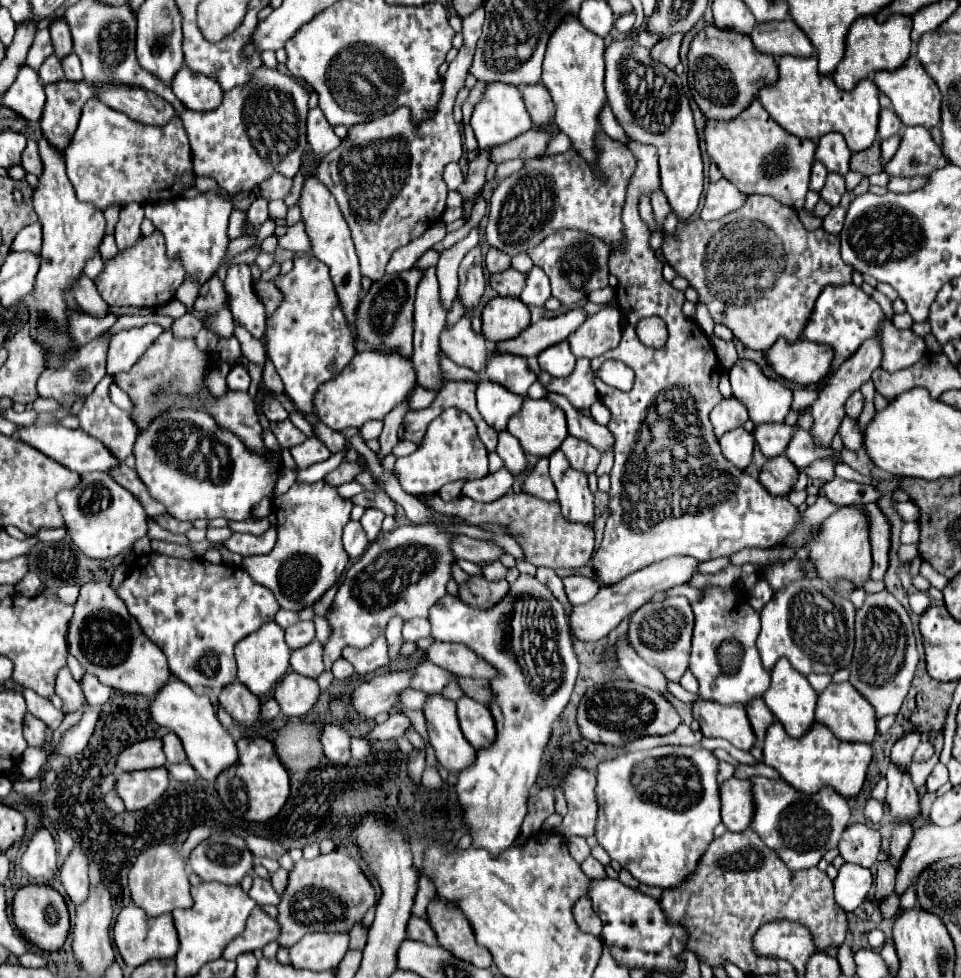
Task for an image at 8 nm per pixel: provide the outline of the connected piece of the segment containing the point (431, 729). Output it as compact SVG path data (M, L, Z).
M432 693L428 695L422 711L426 717L430 745L436 751L438 763L442 763L450 775L466 769L472 763L472 753L476 753L476 749L460 731L456 719L456 703L446 699L442 693Z

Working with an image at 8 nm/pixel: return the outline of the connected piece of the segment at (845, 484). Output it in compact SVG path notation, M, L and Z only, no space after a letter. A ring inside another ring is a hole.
M834 477L832 481L828 481L824 487L824 497L828 501L832 501L838 507L844 505L864 505L864 503L872 503L878 501L882 497L882 493L870 485L860 485L854 481L846 481L840 477Z

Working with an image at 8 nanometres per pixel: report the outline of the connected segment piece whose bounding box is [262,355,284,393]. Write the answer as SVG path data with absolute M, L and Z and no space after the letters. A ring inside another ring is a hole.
M266 355L266 363L264 363L262 383L264 383L264 389L268 389L268 391L276 391L276 393L282 393L282 391L284 391L282 381L280 381L280 377L278 377L278 373L276 373L276 369L274 369L274 365L272 365L272 361L268 359L268 355Z

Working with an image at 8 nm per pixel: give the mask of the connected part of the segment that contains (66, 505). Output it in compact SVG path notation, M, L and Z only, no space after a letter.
M86 473L74 489L58 493L64 527L72 543L92 559L110 559L132 551L132 543L146 535L146 513L140 501L118 485L108 473Z

